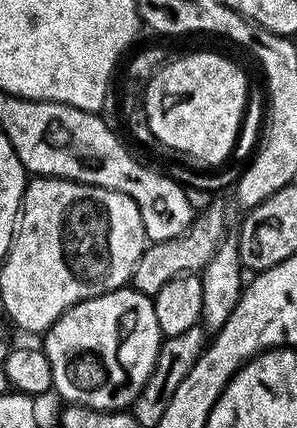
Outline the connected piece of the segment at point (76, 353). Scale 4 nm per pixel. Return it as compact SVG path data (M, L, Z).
M132 287L115 288L101 296L83 300L68 308L52 323L42 336L42 347L52 367L52 386L68 404L81 404L103 412L131 409L142 386L150 378L156 365L162 333L154 314L153 297L135 292Z

